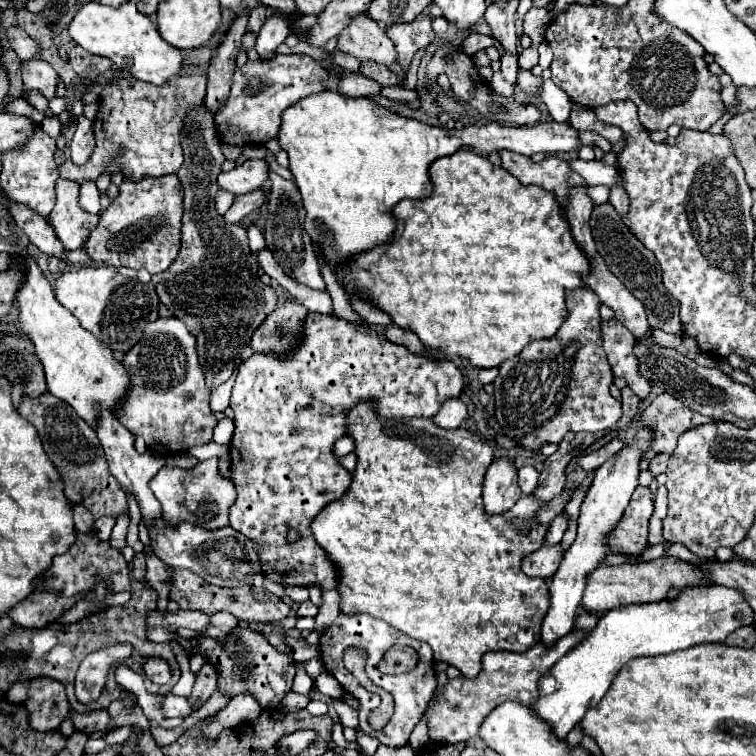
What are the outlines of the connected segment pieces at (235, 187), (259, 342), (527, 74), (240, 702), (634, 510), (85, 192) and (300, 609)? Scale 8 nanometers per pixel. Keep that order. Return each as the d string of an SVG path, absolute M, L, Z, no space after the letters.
M247 160L231 172L221 172L217 184L235 196L243 196L255 188L261 188L267 182L267 172L269 168L265 160Z
M285 302L283 306L277 306L265 322L255 330L251 338L253 352L277 352L287 354L295 342L301 338L305 308L297 302Z
M519 70L517 74L517 86L527 92L535 104L539 104L539 98L541 98L541 86L543 86L543 78L541 76L535 76L531 70Z
M247 692L237 694L223 710L215 714L215 720L209 726L205 726L205 732L211 738L215 738L223 728L233 728L247 720L253 720L259 716L259 712L261 712L261 706L259 702L255 702L253 694L247 694Z
M637 486L625 510L625 526L615 526L609 534L611 552L639 556L647 546L647 526L653 514L653 494L645 486Z
M83 182L81 184L81 196L79 196L79 204L85 212L91 212L91 214L97 214L101 210L101 196L99 196L99 190L95 186L95 182Z
M306 600L301 603L294 603L293 609L298 617L315 618L319 613L319 609L310 600Z

